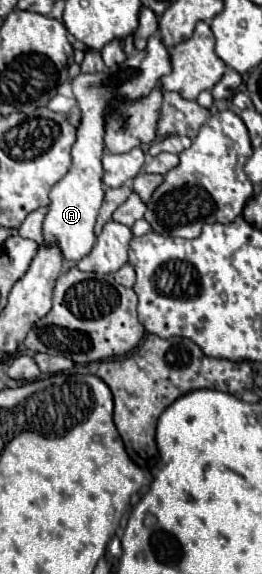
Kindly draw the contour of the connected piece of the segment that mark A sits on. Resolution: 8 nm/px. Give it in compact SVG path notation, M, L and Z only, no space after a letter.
M160 34L148 40L148 48L126 58L126 62L106 68L102 74L78 74L72 80L72 92L82 108L82 124L78 126L78 138L72 146L72 166L68 174L50 190L50 206L44 218L44 240L48 246L58 244L64 260L78 262L90 254L96 236L94 224L98 210L104 200L102 186L102 150L104 150L104 112L114 102L116 96L122 98L142 98L152 92L158 80L170 74L170 48L162 42Z

